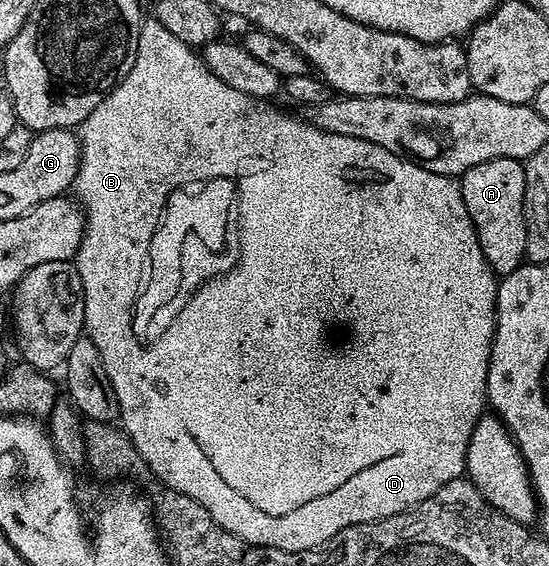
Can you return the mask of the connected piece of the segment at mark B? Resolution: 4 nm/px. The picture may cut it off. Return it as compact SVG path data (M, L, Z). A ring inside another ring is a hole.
M152 16L147 17L142 23L136 52L138 55L130 71L106 95L106 100L84 119L81 126L77 127L78 140L82 143L82 155L72 187L86 216L84 236L76 259L84 288L84 316L86 317L84 330L92 340L92 344L96 344L96 352L100 352L100 360L104 360L104 372L108 372L108 380L112 380L112 388L116 392L118 401L121 429L125 430L132 440L136 452L140 452L140 456L146 462L147 471L151 475L154 473L162 481L159 483L163 487L180 492L199 502L210 513L212 520L220 524L220 528L240 536L240 540L248 544L281 550L311 550L317 546L323 546L328 540L332 540L332 536L336 536L352 524L374 522L374 466L378 466L378 463L390 462L390 458L406 458L406 466L414 466L414 462L438 462L438 466L454 466L454 462L466 462L468 440L472 440L472 428L475 421L484 413L484 391L488 380L490 353L494 343L494 313L498 303L499 279L494 269L488 264L488 260L484 260L484 252L480 248L480 240L476 236L472 216L468 216L468 208L464 208L461 185L454 178L428 172L428 168L420 168L415 162L409 162L406 158L388 152L388 148L380 148L380 144L368 144L368 140L356 140L356 136L340 136L336 132L324 132L305 117L293 118L292 115L270 106L274 104L269 101L254 98L250 94L224 84L220 76L216 76L208 69L206 63L202 61L201 53L195 47L184 44L184 40L178 39L177 36L172 36L172 32L168 32L168 28L164 28L164 24L160 24ZM214 174L230 174L230 178L238 178L238 186L242 186L242 226L246 226L246 230L242 230L242 238L238 238L238 242L242 242L242 262L226 262L222 270L214 270L214 266L206 266L206 238L202 238L202 242L194 242L194 238L190 238L190 242L182 242L182 238L174 238L174 242L170 242L170 238L158 238L158 234L154 234L154 226L158 226L158 222L162 222L162 226L170 226L170 218L174 218L174 226L178 226L178 222L182 222L182 226L186 226L186 222L198 222L198 218L186 218L186 214L198 214L198 202L194 202L190 194L198 190L198 178L214 178ZM178 182L182 182L182 194L190 190L190 194L186 194L186 202L178 202L178 198L182 198L182 194L174 190ZM309 502L310 510L302 510Z

